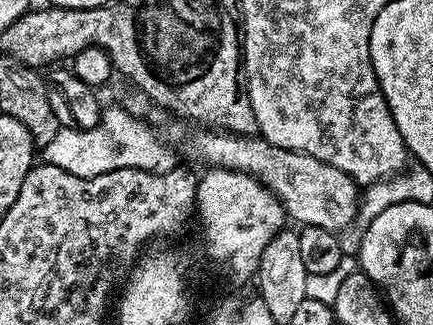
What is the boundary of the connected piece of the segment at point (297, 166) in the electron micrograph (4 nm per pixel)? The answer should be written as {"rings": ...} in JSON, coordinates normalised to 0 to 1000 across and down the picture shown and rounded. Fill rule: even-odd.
{"rings":[[[469,394],[441,425],[441,449],[450,474],[471,498],[471,514],[508,523],[543,523],[550,535],[580,535],[605,572],[617,575],[654,628],[656,662],[693,698],[730,695],[753,708],[792,714],[804,705],[827,646],[831,575],[788,517],[769,517],[769,505],[751,505],[704,468],[677,468],[667,455],[640,455],[621,443],[603,418],[568,412],[529,412],[513,400]]]}

